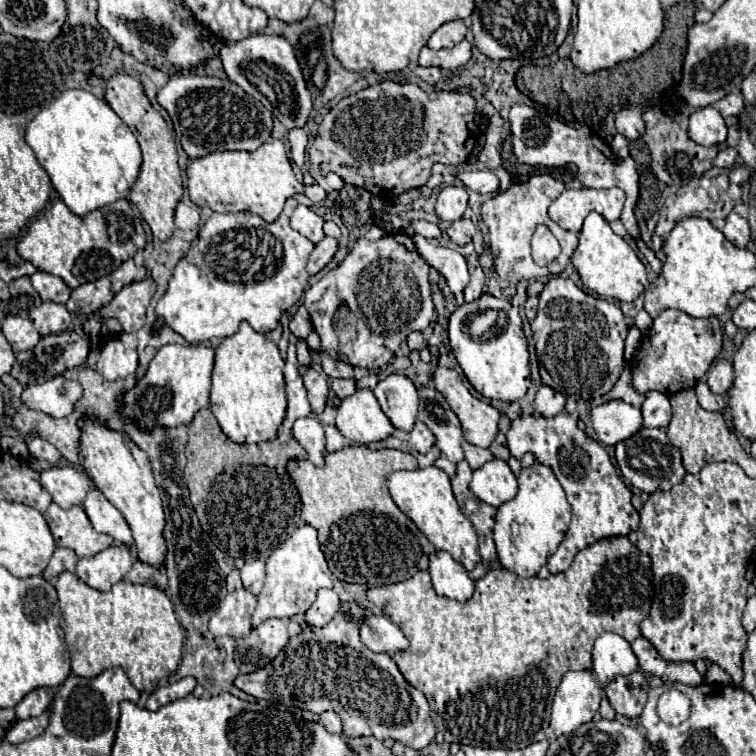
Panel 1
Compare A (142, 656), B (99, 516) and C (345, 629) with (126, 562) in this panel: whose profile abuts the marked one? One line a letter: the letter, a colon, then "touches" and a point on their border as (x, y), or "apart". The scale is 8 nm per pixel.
A: touches (94, 587)
B: touches (124, 545)
C: apart

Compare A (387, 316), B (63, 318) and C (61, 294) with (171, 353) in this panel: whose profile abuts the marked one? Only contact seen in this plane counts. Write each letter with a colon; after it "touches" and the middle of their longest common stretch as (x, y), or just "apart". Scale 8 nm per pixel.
A: apart
B: apart
C: apart

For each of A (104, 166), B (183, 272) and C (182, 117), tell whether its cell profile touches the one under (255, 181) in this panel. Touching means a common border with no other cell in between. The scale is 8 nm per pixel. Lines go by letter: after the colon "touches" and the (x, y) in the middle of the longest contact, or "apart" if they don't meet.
A: apart
B: touches (261, 217)
C: touches (231, 150)

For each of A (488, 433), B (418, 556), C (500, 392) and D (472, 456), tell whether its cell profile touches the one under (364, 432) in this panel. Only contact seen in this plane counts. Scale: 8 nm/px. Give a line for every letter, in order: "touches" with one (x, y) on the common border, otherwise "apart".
A: apart
B: touches (363, 444)
C: apart
D: apart

